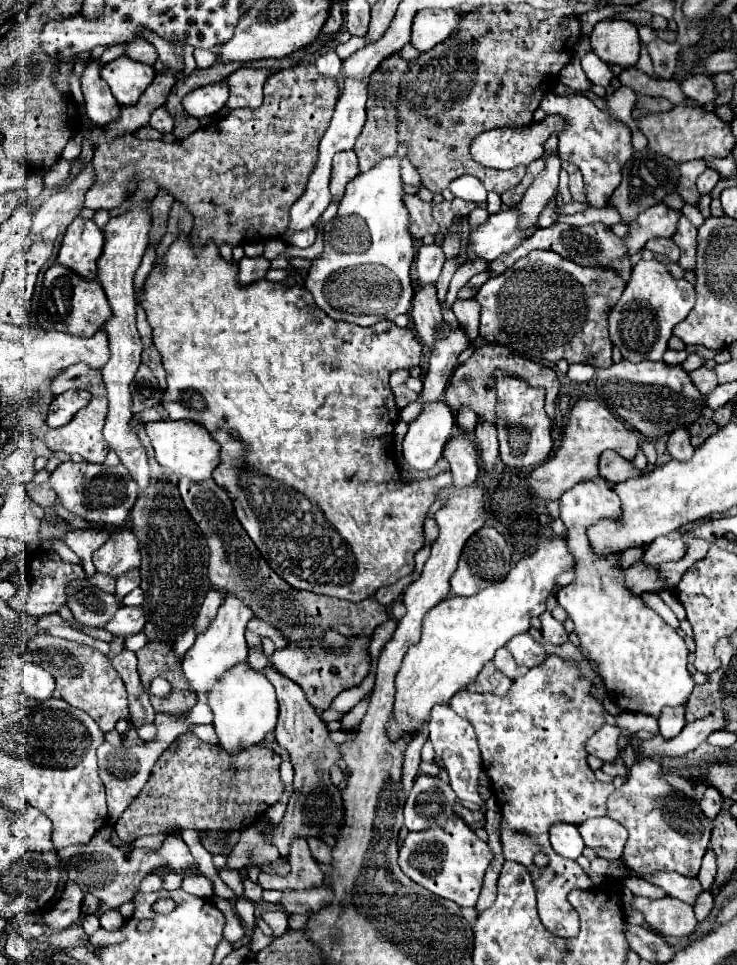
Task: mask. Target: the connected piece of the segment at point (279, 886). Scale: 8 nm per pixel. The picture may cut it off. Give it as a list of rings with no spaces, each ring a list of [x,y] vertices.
[[[294,838],[288,850],[288,862],[292,866],[290,874],[286,878],[276,878],[270,874],[260,874],[258,884],[262,888],[274,888],[274,890],[302,890],[310,886],[322,886],[324,874],[318,868],[318,862],[310,856],[308,844],[304,838]]]

